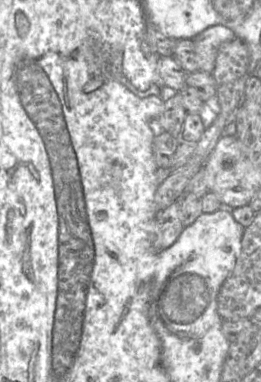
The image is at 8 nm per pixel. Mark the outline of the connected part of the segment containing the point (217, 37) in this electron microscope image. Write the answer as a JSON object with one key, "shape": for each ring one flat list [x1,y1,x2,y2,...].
{"shape":[[214,25,192,38,198,71,212,73,219,47,235,38,234,32,222,25]]}

